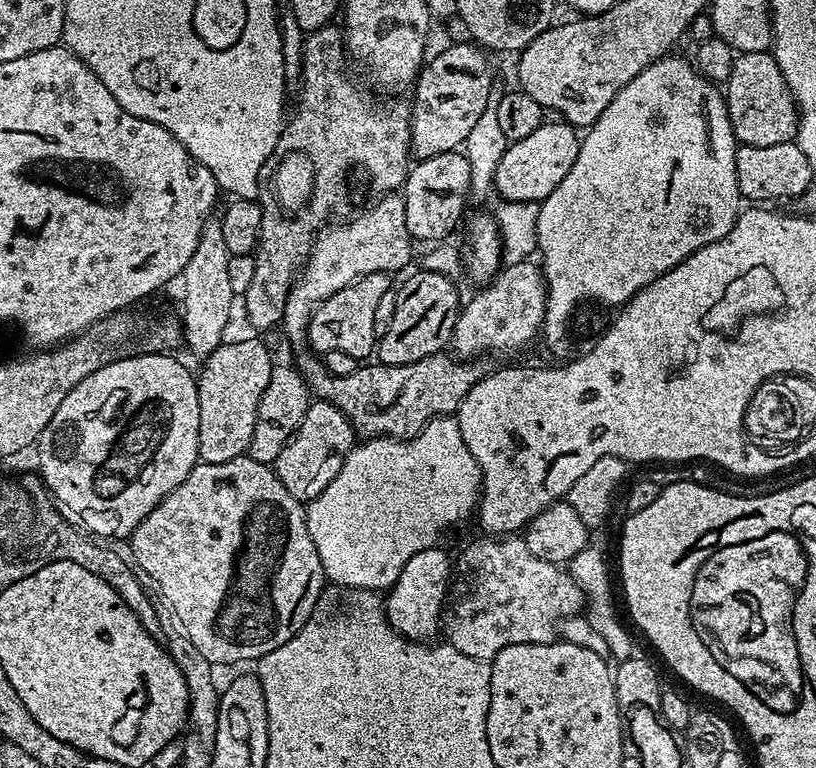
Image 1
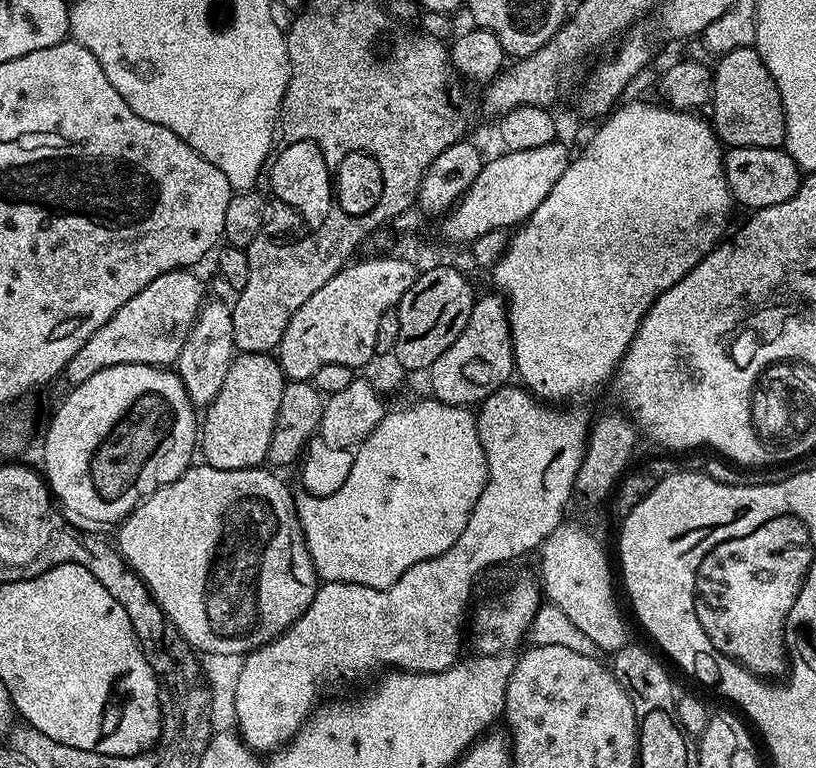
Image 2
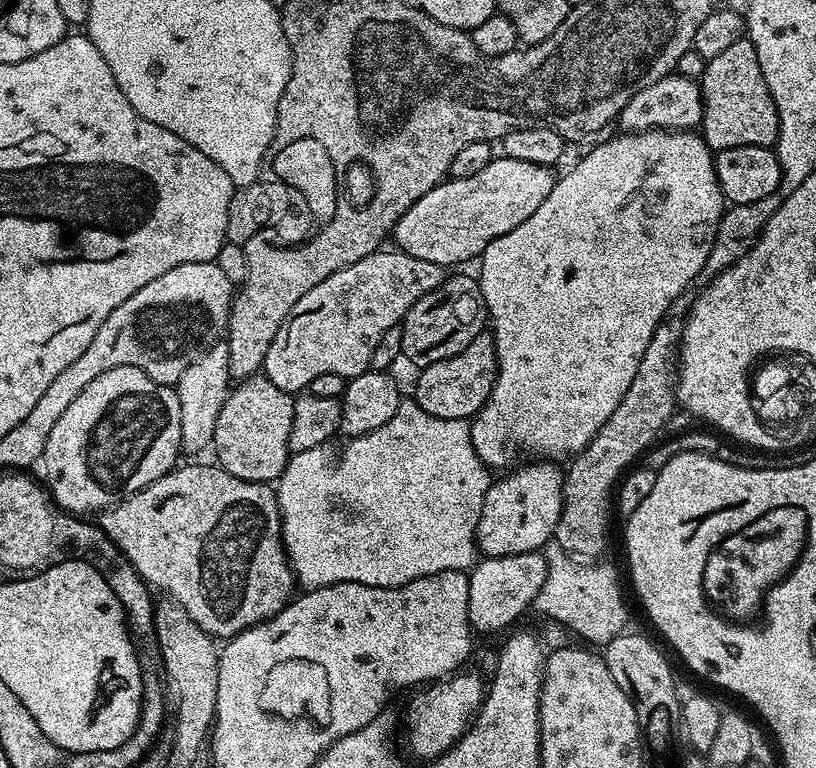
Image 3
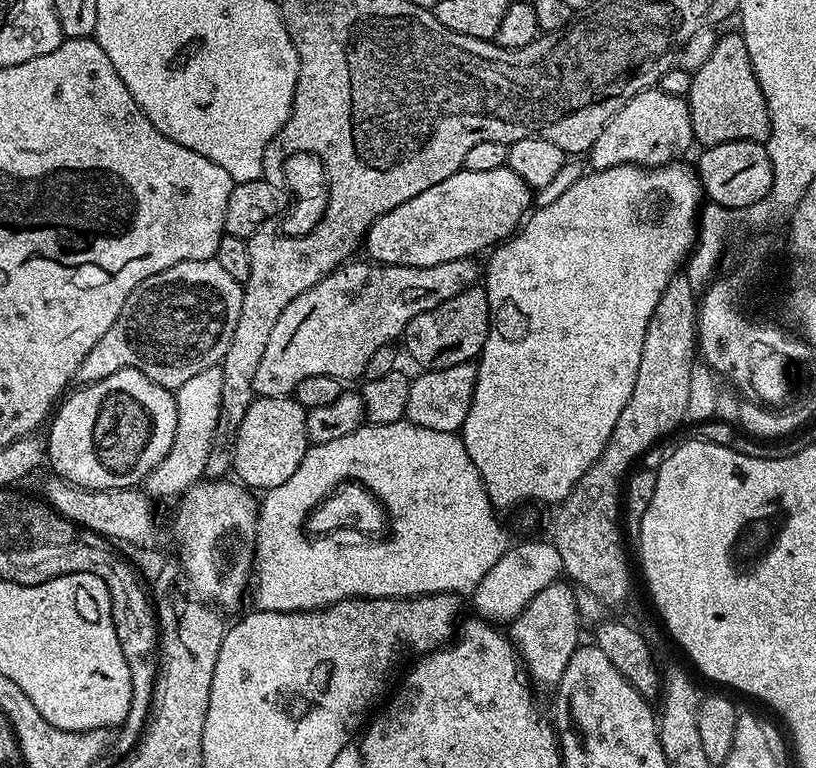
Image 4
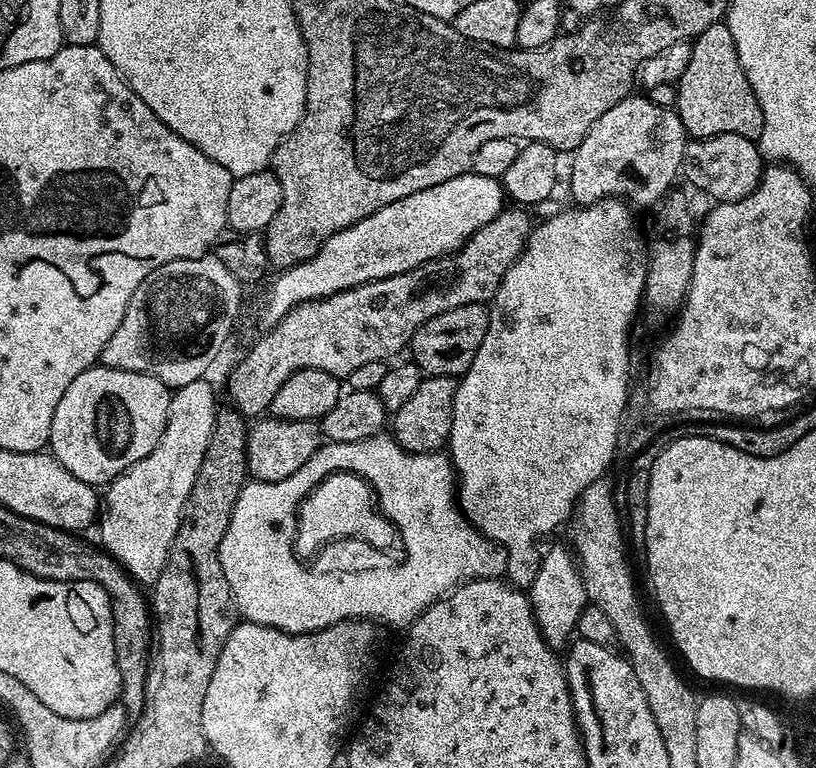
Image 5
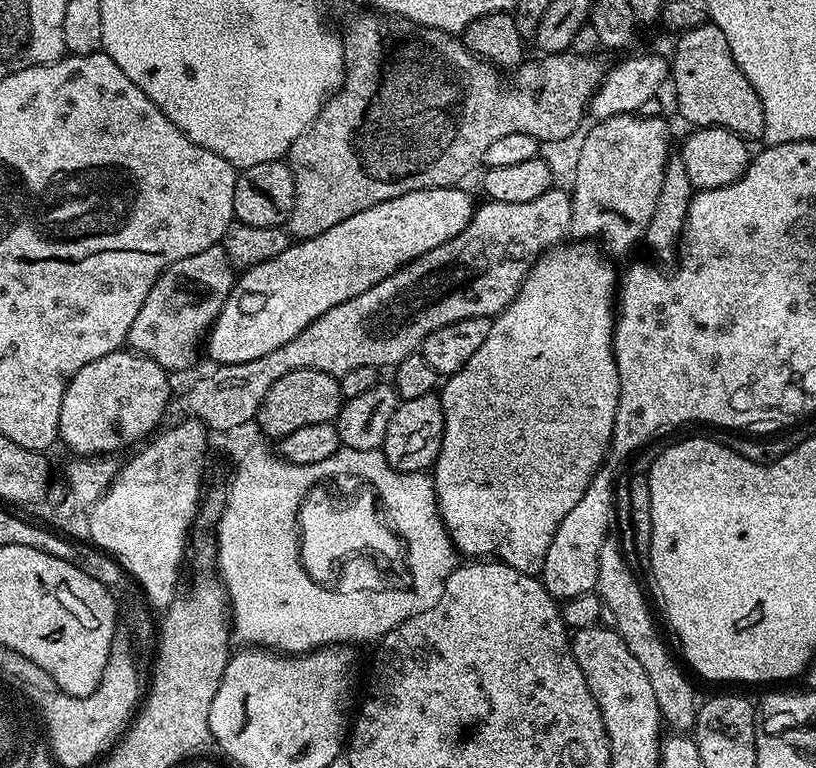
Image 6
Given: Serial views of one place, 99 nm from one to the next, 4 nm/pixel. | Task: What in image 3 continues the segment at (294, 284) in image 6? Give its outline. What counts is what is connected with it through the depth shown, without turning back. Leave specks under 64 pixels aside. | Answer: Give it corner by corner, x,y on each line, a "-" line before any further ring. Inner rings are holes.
501,155
494,158
478,174
457,176
445,179
443,184
434,186
402,218
398,218
394,229
395,247
401,252
410,254
410,258
422,258
426,262
434,262
441,266
448,264
464,264
467,260
475,261
486,245
494,242
494,238
502,238
502,234
510,234
514,226
522,226
542,202
546,202
546,194
556,185
557,173
549,166
538,166
534,162
518,162
518,158
506,158

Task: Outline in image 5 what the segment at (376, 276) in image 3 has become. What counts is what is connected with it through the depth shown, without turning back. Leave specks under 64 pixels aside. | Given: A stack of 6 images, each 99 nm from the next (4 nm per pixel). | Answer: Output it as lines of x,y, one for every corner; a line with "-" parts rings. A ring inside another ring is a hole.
512,206
507,210
499,212
486,226
482,226
482,230
478,230
472,236
468,237
468,241
459,248
451,256
440,256
437,260
427,260
422,268
415,268
409,272
403,272
397,276
390,278
382,278
381,280
372,280
369,284
362,286
354,286
350,290
342,290
336,292
332,296
327,296
321,300
311,300
310,302
302,302
294,310
290,310
283,316
278,323
271,325
267,330
268,333
241,358
236,364
236,369
228,376
228,396
231,407
235,408
241,416
245,418
260,418
271,409
274,402
274,394
278,394
278,389
281,388
282,382
286,382
286,378
290,378
290,374
294,374
298,370
306,370
313,368
314,370
326,370
335,376
346,378
354,370
358,370
358,366
363,366
365,362
378,362
379,360
388,362
391,361
391,356
396,356
400,351
407,349
412,342
412,335
427,322
430,318
434,318
438,314
442,314
446,310
454,310
458,306
466,306
467,304
483,304
487,305
489,301
495,297
496,291
500,289
502,278
506,274
506,270
510,270
510,266
522,254
524,245
528,243
528,238
531,236
534,229
534,220
527,216
527,211
521,210
519,207

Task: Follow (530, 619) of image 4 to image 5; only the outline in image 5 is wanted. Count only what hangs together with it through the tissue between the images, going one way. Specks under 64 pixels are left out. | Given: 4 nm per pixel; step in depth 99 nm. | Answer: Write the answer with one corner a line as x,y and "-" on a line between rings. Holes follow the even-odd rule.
571,547
552,548
541,555
540,569
527,593
544,641
553,650
560,650
560,647
563,649
573,639
578,618
590,603
579,563

